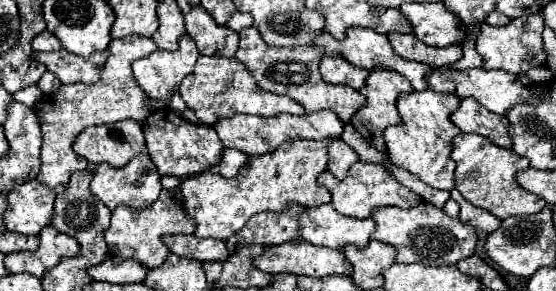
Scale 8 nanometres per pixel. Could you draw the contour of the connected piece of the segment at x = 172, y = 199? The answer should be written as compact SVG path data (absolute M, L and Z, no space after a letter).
M163 190L163 194L145 210L133 208L115 208L111 212L111 226L105 232L105 242L109 246L109 254L117 258L133 258L147 268L161 266L169 254L167 246L163 244L163 236L171 234L193 234L193 220L183 210L183 196L177 190Z

